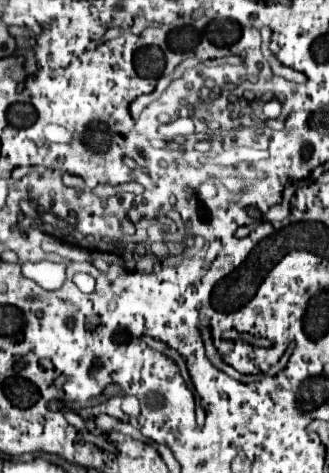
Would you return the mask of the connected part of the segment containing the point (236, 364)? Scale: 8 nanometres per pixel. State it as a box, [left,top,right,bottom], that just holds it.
[213,339,282,375]

